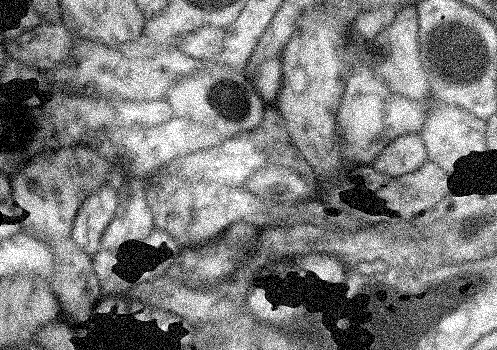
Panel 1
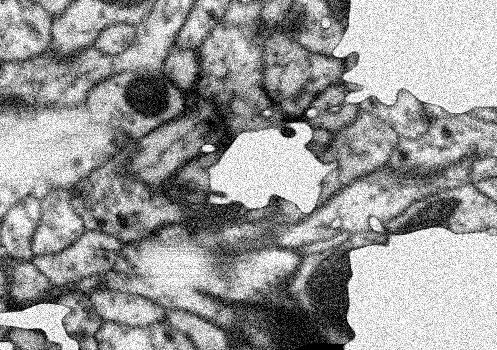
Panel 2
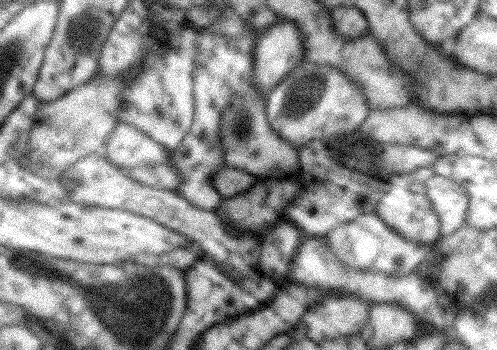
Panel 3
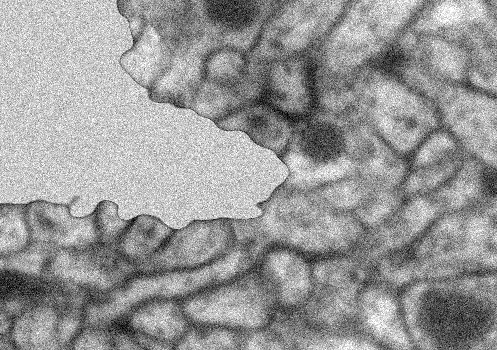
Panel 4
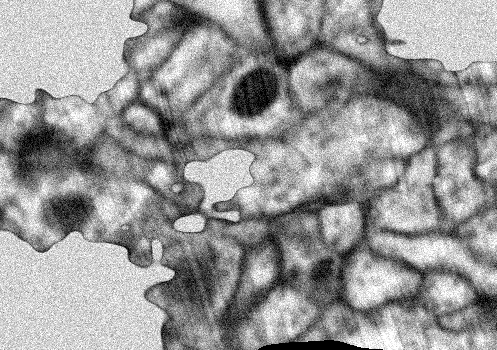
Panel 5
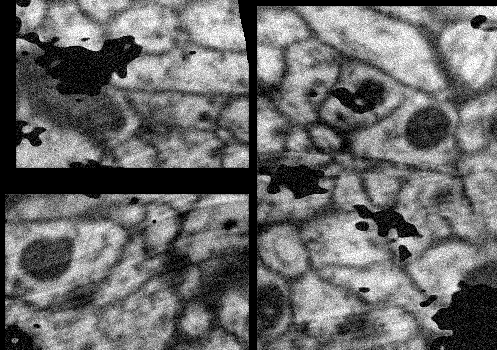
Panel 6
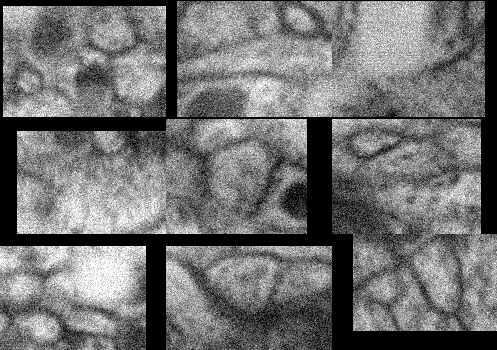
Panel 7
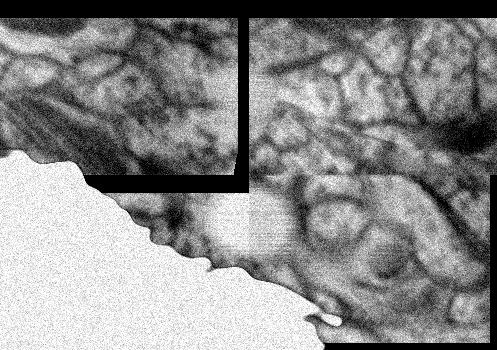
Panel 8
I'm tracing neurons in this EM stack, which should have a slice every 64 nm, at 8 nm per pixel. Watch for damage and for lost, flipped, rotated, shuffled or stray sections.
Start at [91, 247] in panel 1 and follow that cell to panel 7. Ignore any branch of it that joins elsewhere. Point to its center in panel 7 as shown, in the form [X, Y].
[438, 271]

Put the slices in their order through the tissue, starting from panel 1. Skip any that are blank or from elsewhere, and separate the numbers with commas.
1, 2, 3, 4, 5, 6, 7, 8

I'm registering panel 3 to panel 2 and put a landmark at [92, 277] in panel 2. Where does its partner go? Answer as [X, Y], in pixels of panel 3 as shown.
[369, 278]

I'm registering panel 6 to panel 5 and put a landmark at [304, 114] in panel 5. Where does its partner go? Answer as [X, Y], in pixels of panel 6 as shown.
[476, 151]

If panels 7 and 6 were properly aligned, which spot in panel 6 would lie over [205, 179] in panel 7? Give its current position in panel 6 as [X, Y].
[280, 64]

